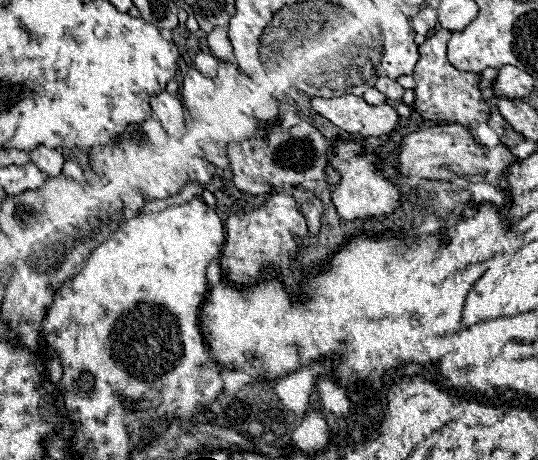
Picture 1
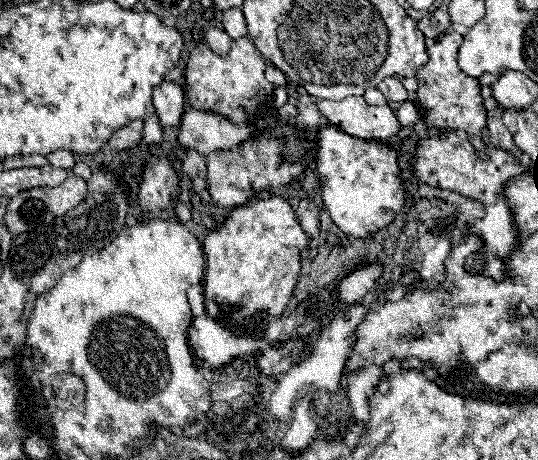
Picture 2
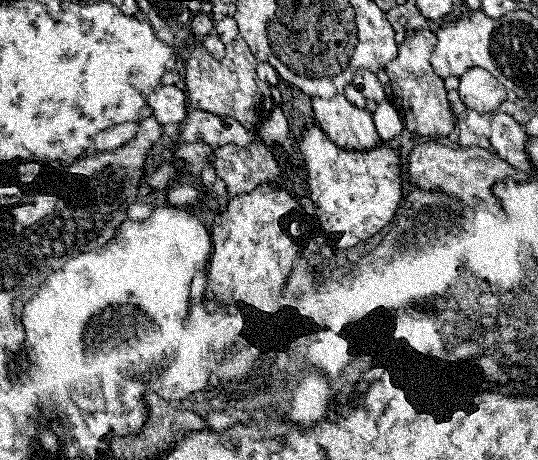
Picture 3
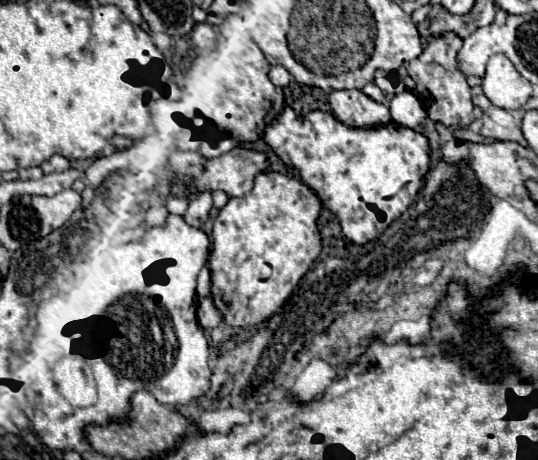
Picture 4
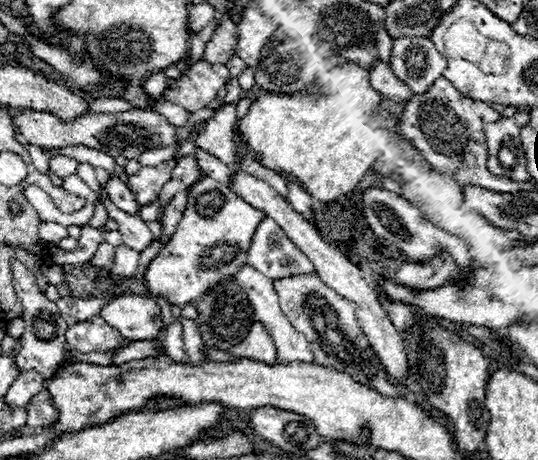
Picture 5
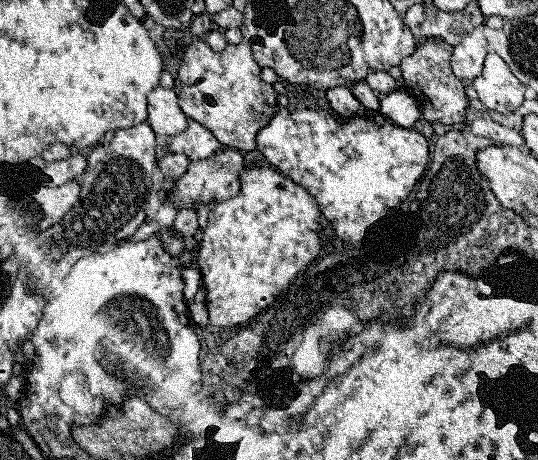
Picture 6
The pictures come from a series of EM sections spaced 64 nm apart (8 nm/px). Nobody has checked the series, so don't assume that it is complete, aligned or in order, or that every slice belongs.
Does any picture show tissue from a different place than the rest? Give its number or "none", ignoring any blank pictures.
5

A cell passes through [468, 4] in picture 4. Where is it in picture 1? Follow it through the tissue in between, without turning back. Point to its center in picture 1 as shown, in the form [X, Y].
[457, 11]

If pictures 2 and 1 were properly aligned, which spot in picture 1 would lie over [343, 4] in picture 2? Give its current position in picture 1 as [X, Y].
[327, 18]

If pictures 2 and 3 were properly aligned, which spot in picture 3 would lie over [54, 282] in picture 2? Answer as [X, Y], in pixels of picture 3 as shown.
[37, 287]

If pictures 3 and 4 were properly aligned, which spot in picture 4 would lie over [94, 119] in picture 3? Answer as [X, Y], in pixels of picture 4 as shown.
[103, 124]

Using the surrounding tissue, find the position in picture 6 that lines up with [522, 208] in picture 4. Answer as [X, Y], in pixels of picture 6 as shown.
[514, 209]

